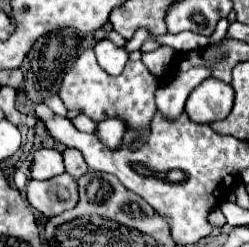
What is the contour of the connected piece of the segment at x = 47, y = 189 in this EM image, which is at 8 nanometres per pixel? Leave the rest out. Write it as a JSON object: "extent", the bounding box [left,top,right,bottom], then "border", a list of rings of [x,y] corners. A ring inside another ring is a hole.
{"extent":[25,172,77,218],"border":[[[67,172],[45,182],[29,180],[25,194],[35,210],[45,218],[53,218],[77,204],[77,182],[73,176],[67,176]]]}

